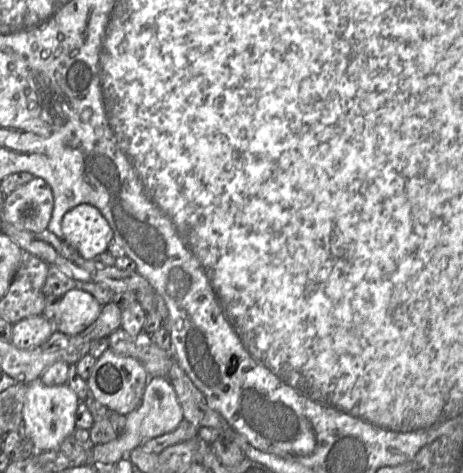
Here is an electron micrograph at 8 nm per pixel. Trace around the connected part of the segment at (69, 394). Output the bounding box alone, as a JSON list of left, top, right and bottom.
[23,379,79,452]

